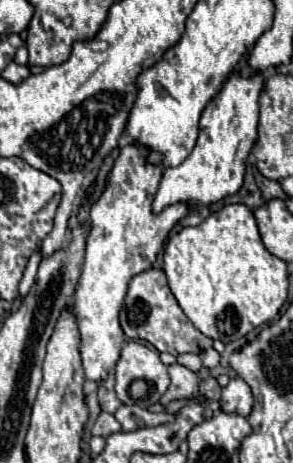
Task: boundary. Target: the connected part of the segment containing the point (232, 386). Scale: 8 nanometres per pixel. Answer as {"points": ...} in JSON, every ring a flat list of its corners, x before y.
{"points":[[233,378,223,388,223,394,221,394,221,410,223,412,241,414,241,416,249,416,251,408,253,408,251,388,241,378]]}

